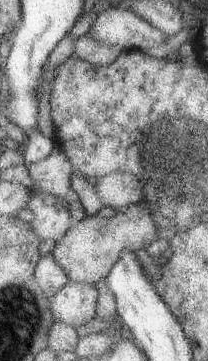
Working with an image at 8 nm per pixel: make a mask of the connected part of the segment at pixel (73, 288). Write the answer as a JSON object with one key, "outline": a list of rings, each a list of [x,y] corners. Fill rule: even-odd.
{"outline":[[[69,281],[49,298],[48,306],[53,322],[62,322],[76,329],[94,319],[96,300],[95,286]]]}

